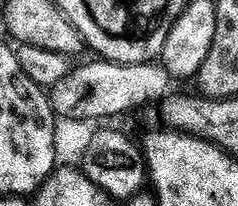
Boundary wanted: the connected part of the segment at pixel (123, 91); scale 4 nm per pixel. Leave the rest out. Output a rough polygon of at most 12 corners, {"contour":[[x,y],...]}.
{"contour":[[93,58],[51,89],[65,122],[102,122],[174,95],[160,63]]}

